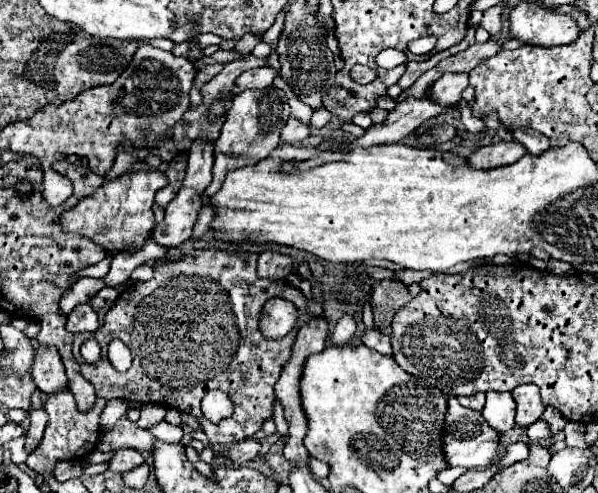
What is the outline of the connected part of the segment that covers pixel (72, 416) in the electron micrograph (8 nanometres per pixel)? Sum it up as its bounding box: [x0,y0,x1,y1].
[26,389,108,473]

